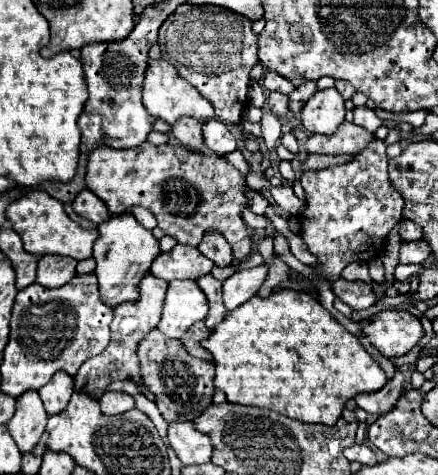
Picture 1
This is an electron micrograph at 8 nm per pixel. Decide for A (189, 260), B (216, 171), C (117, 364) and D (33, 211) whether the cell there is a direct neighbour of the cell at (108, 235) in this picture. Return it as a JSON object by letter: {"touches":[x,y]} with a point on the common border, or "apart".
{"A":{"touches":[153,261]},"B":{"touches":[119,214]},"C":{"touches":[138,293]},"D":{"touches":[95,241]}}

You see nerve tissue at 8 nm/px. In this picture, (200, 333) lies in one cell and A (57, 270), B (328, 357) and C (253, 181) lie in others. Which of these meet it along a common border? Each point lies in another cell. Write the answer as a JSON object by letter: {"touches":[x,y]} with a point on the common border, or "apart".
{"A":"apart","B":{"touches":[207,349]},"C":"apart"}

